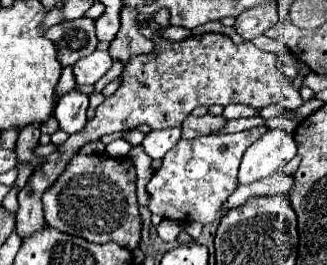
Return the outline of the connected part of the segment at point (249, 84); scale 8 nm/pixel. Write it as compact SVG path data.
M226 34L190 36L180 42L152 40L158 44L158 56L154 56L154 60L130 60L120 88L96 108L94 118L86 122L82 132L70 134L62 146L42 160L42 166L34 170L26 186L18 192L20 208L16 212L16 234L20 238L28 238L46 226L40 198L50 184L58 180L72 156L88 142L100 140L106 134L138 128L140 124L148 124L152 130L174 128L180 126L196 106L246 104L260 110L268 104L278 104L280 108L298 110L304 104L292 80L278 70L276 54L258 50L252 42L236 44Z

